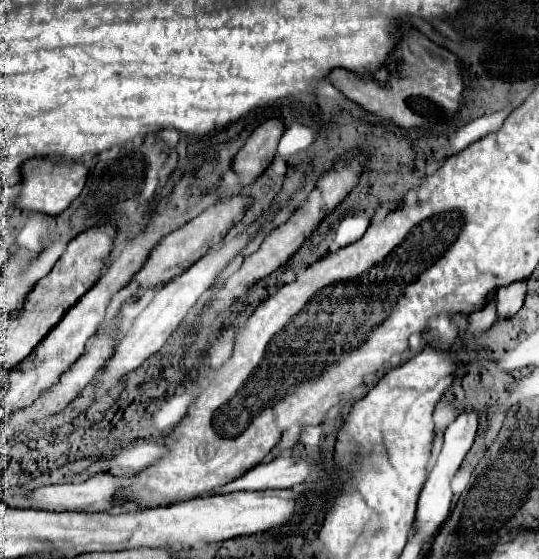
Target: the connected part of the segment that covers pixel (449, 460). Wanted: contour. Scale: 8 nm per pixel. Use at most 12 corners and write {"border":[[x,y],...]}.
{"border":[[473,407],[447,427],[417,505],[423,543],[451,509],[451,479],[473,445]]}

